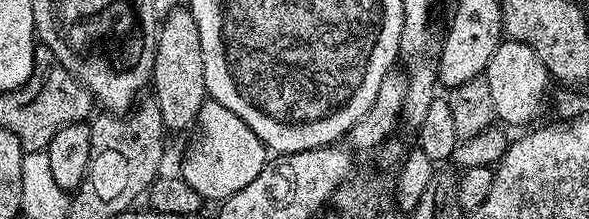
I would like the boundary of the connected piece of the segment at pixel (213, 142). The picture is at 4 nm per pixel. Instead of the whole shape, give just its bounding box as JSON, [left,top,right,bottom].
[180,97,267,200]

